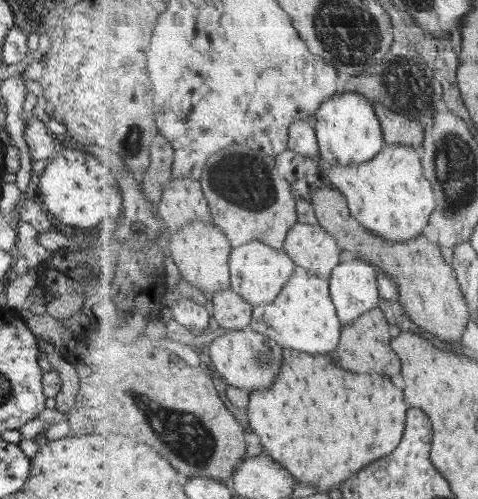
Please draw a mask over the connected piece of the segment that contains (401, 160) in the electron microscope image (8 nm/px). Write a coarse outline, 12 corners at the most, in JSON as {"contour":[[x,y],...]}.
{"contour":[[414,144],[329,165],[352,215],[390,241],[421,235],[436,191]]}

